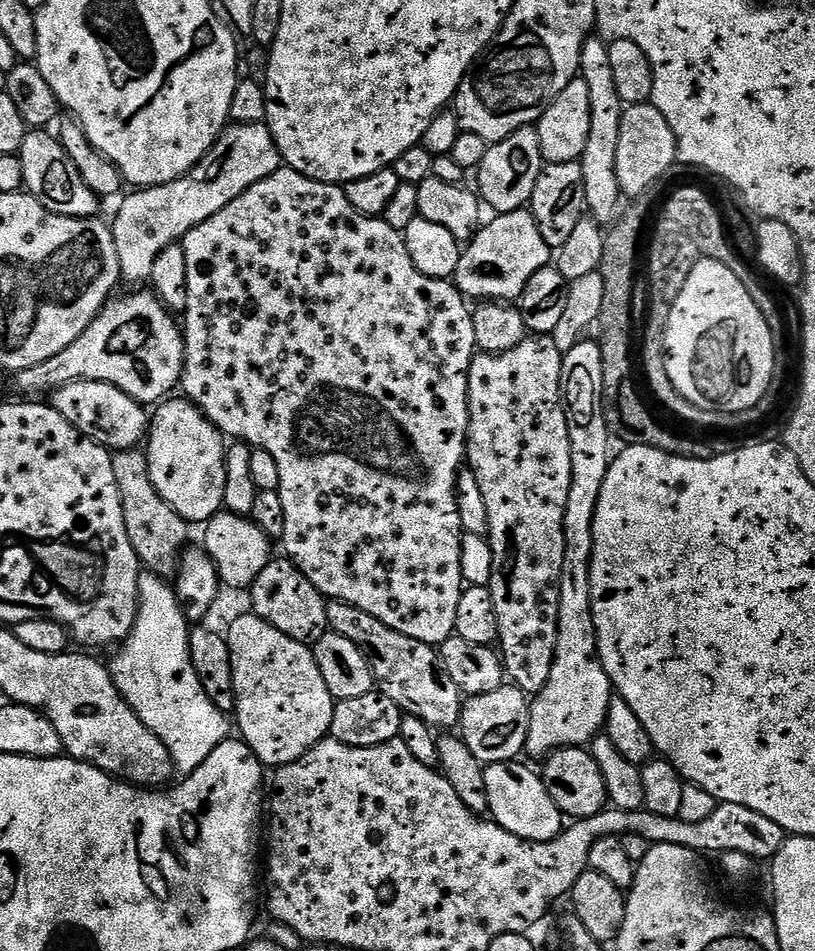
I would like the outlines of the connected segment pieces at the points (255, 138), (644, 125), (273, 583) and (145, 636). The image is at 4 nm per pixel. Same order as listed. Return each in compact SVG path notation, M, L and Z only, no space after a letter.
M267 123L232 124L220 133L209 152L184 176L169 184L153 188L136 188L119 201L120 209L110 220L114 246L118 246L118 262L123 283L140 286L154 270L154 258L171 244L183 241L194 226L214 218L218 210L226 210L234 198L246 194L250 186L270 178L282 167L280 151Z
M634 104L625 107L622 114L622 131L618 133L618 182L620 191L631 198L642 194L646 186L659 185L660 179L677 163L676 139L674 130L670 130L670 122L662 118L662 114L651 104Z
M273 558L266 570L254 578L251 591L254 615L274 626L274 630L282 630L282 634L309 646L315 646L318 638L329 632L326 597L310 582L310 578L296 569L291 560Z
M145 571L138 582L138 610L136 621L128 637L115 649L116 657L110 663L112 681L120 696L142 718L142 722L170 750L173 769L177 773L187 774L198 770L210 754L223 742L229 739L229 717L214 702L206 690L202 690L202 682L198 682L198 673L194 670L194 662L190 662L190 621L184 615L184 607L176 597L176 589L165 577L158 576L150 571Z

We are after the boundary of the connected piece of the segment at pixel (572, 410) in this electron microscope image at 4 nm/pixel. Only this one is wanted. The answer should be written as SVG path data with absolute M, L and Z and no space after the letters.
M581 339L568 352L563 353L564 365L560 390L564 401L564 413L570 430L570 454L572 455L572 481L570 498L566 498L564 537L566 550L562 558L562 578L558 598L558 646L554 654L554 666L550 666L550 678L540 692L531 697L528 709L528 733L524 743L527 755L547 758L559 748L578 748L591 745L601 735L614 689L598 654L598 638L594 630L594 610L590 602L590 562L594 550L594 510L598 506L598 494L602 494L602 482L606 482L610 452L610 433L604 417L602 394L602 350L595 339Z

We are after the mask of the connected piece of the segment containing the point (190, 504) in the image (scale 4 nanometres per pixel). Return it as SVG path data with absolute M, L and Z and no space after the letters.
M187 398L165 399L155 405L146 437L150 482L154 490L187 522L203 525L224 508L226 437Z

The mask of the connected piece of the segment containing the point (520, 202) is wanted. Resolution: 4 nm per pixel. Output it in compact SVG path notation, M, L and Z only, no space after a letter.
M535 127L520 128L511 132L504 140L495 141L487 150L486 158L482 158L480 167L475 173L480 183L478 195L485 205L493 209L493 213L518 212L531 201L534 186L538 182L540 172L544 169L546 161Z

